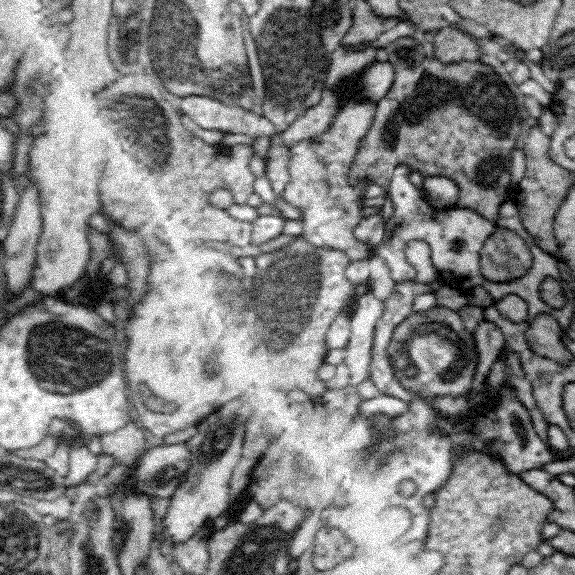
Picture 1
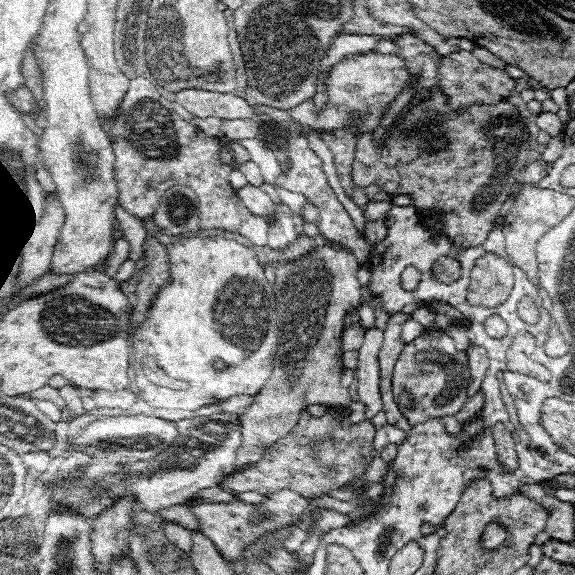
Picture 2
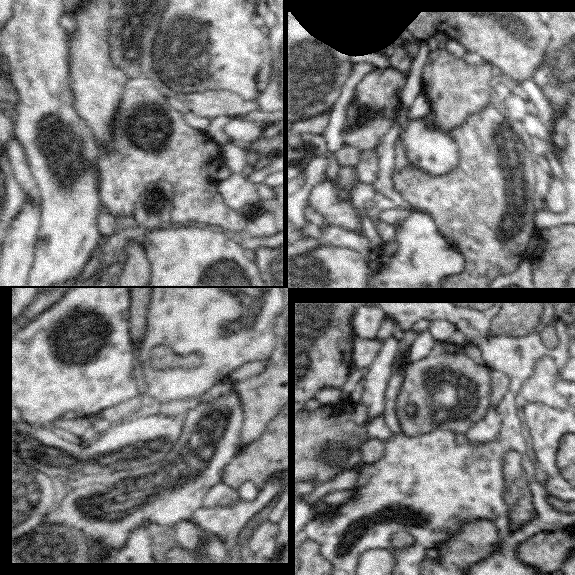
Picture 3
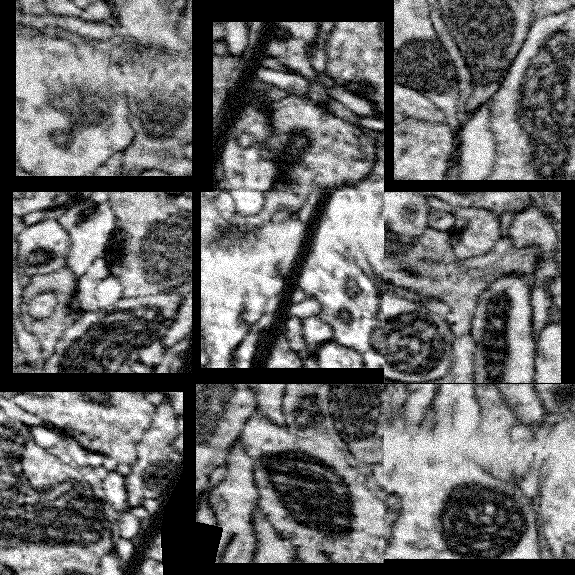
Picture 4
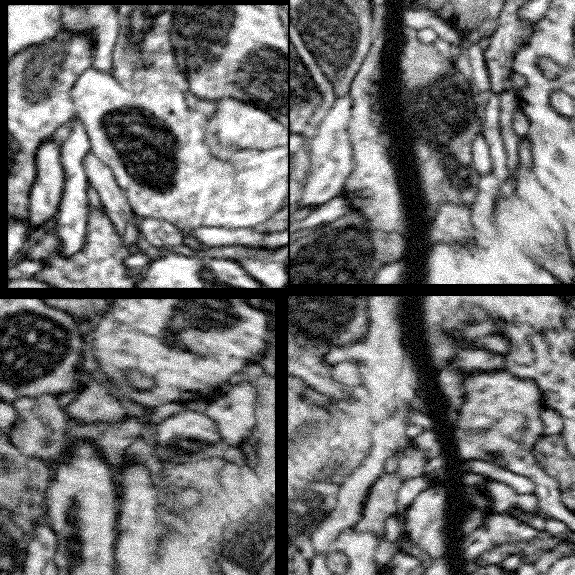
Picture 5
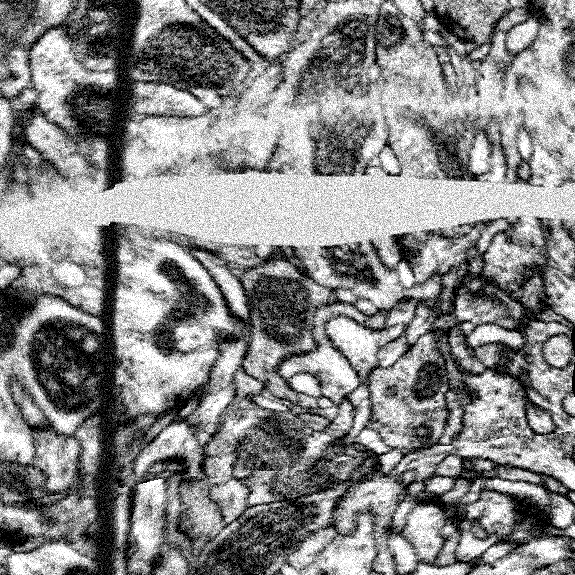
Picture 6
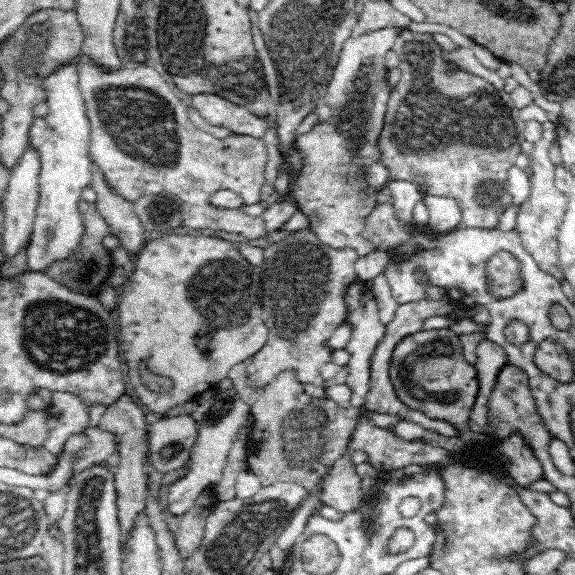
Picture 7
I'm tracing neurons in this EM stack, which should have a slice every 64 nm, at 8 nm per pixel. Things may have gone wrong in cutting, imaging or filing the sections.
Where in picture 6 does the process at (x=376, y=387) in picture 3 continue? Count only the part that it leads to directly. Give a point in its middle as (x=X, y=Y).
(x=339, y=379)

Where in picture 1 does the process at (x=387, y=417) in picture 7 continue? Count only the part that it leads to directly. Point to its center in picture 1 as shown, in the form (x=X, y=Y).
(x=368, y=390)

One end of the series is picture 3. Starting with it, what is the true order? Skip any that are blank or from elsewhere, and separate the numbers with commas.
3, 2, 1, 7, 4, 5, 6

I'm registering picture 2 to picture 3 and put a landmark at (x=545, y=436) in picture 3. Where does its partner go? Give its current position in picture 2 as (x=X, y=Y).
(x=527, y=402)

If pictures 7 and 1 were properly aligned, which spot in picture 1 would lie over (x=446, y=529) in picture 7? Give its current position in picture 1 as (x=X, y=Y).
(x=443, y=507)

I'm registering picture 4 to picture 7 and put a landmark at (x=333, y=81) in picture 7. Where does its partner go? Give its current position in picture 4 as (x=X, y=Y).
(x=517, y=67)

